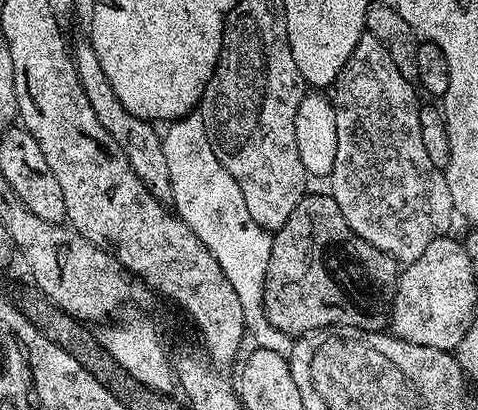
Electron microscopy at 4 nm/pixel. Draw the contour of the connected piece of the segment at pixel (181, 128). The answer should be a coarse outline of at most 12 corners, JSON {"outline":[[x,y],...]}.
{"outline":[[202,113],[162,139],[170,202],[209,247],[251,349],[290,354],[263,310],[272,234],[253,223]]}

